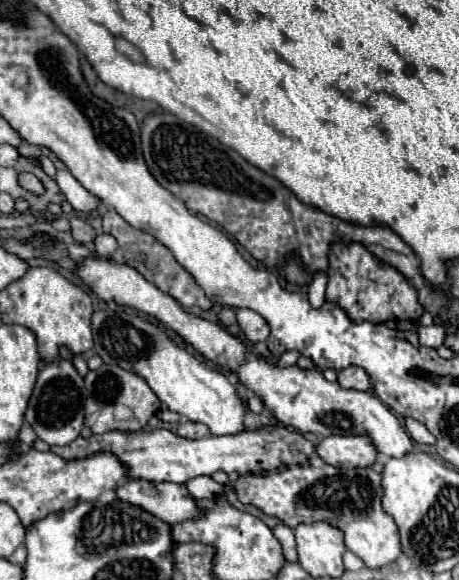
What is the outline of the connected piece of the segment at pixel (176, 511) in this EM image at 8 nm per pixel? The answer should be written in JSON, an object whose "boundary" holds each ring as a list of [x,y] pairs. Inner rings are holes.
{"boundary":[[[129,479],[121,483],[115,493],[121,501],[137,505],[171,525],[201,513],[195,505],[195,499],[181,483],[151,483],[143,479]]]}

